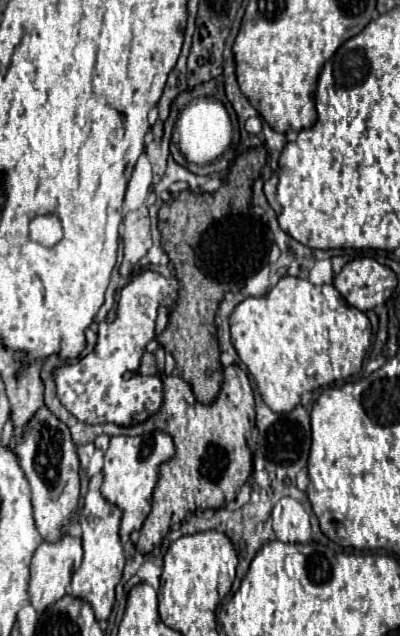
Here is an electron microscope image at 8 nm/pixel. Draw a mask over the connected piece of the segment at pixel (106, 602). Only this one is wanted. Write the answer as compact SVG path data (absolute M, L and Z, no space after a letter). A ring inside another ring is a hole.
M95 474L89 480L89 492L85 496L85 504L83 510L79 514L79 524L83 528L83 564L81 568L73 574L71 580L71 594L75 598L85 600L87 604L91 604L95 618L107 620L115 602L115 586L121 580L123 574L123 566L125 566L125 554L123 554L123 546L119 542L119 524L121 524L121 510L113 504L109 504L103 496L101 496L101 482L103 482L103 474Z

